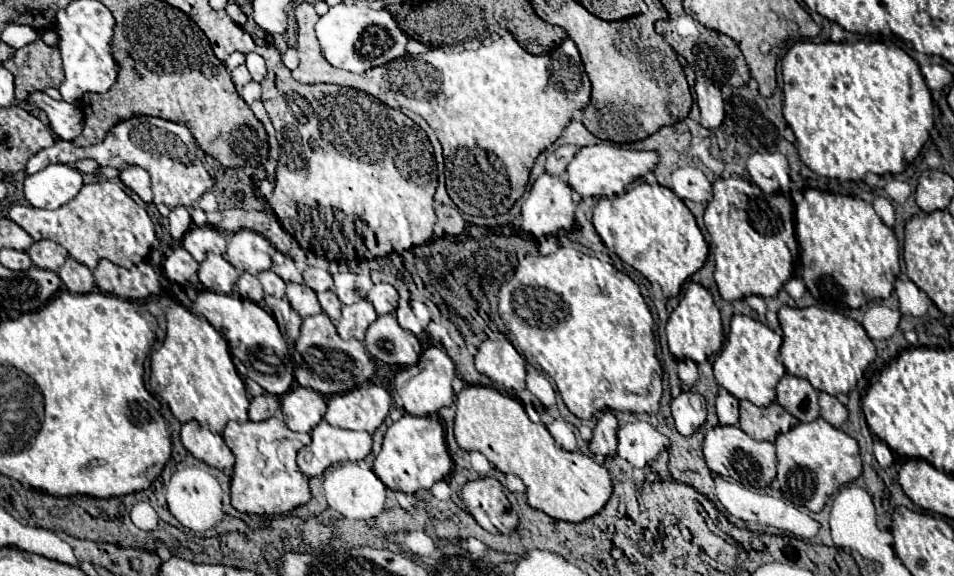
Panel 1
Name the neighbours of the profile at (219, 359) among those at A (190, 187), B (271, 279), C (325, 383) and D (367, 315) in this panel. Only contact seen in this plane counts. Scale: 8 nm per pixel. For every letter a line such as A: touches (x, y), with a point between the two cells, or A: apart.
A: apart
B: apart
C: apart
D: apart

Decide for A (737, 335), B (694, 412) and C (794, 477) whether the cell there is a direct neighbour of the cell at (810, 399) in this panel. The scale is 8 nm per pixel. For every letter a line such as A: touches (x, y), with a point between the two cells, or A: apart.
A: touches (777, 383)
B: apart
C: touches (809, 421)

